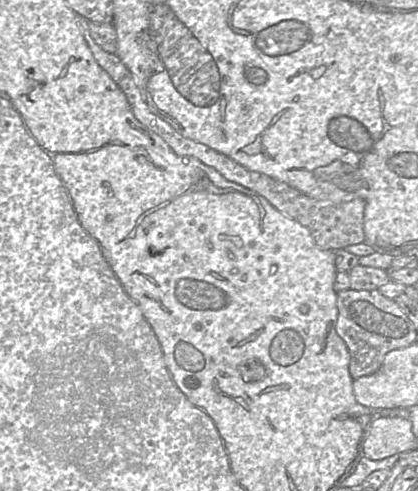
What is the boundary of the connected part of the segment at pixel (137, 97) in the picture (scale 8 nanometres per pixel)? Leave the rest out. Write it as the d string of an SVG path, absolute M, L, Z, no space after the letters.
M79 16L78 24L96 62L109 74L112 80L125 94L135 119L162 138L173 152L179 156L191 156L192 158L196 158L202 163L214 168L226 180L237 183L238 185L263 196L282 214L307 227L311 236L314 238L316 245L320 249L337 251L345 249L349 245L359 244L364 241L365 234L363 228L363 218L365 201L363 199L356 198L340 204L317 201L284 182L273 179L265 174L249 170L229 157L207 147L206 145L183 137L167 122L150 111L142 99L141 93L128 68L115 53L106 52L95 43L90 35L89 21L86 18Z

